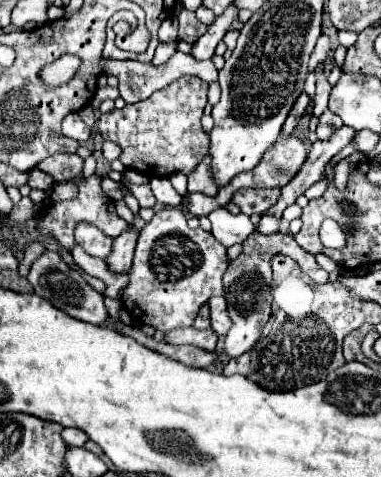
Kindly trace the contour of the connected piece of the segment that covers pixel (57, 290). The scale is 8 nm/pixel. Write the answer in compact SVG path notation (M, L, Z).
M44 252L30 268L28 274L28 282L34 286L34 292L42 298L46 298L52 306L56 306L58 310L66 312L68 316L82 320L82 322L90 322L90 324L98 324L102 326L108 320L108 310L104 306L104 296L98 294L96 290L92 290L86 280L82 278L80 270L70 268L60 256L58 252Z

